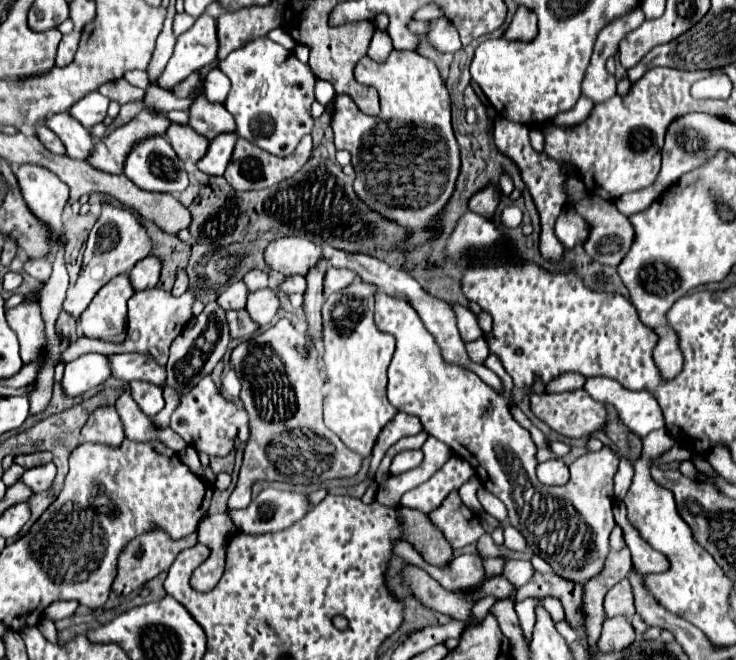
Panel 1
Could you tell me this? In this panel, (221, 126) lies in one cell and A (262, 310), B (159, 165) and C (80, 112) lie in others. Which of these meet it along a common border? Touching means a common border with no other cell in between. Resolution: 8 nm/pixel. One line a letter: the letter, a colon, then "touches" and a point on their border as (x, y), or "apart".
A: apart
B: apart
C: apart

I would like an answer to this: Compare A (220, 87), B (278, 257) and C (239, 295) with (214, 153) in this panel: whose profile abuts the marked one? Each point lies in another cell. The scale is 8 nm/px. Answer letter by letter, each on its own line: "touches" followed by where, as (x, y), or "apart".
A: apart
B: apart
C: apart

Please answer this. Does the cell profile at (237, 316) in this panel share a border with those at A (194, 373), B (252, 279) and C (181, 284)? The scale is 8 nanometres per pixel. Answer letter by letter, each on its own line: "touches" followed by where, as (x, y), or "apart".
A: touches (227, 325)
B: apart
C: apart

